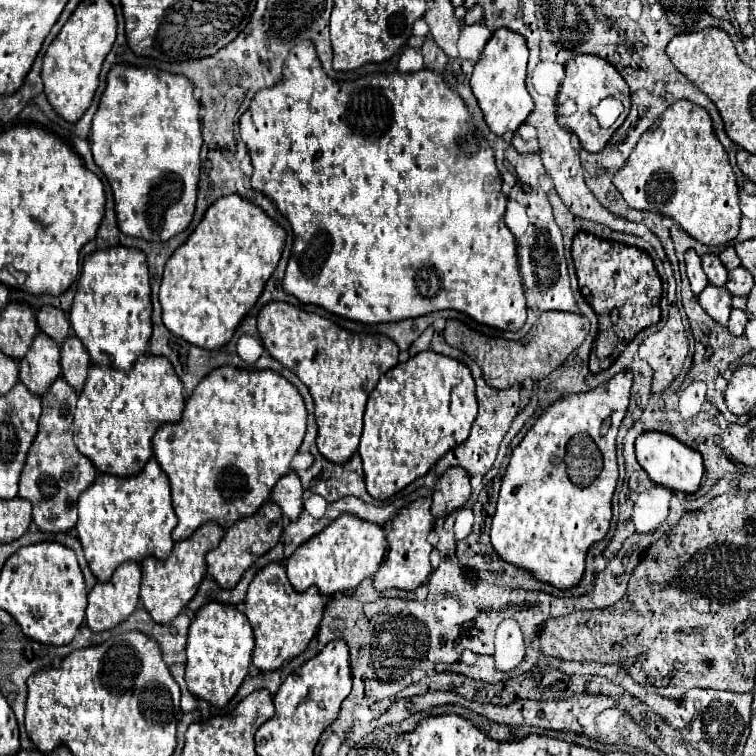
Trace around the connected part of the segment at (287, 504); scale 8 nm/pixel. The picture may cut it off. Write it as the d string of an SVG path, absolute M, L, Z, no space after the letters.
M288 471L284 477L278 479L278 483L272 489L272 501L280 505L282 513L296 521L302 511L302 485L300 477L294 471Z

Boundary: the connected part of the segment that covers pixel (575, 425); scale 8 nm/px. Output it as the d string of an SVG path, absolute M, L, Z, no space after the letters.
M626 369L592 391L572 393L554 401L548 409L544 409L544 413L526 431L524 439L514 447L506 475L502 479L502 489L490 527L492 547L502 559L560 589L568 589L580 581L586 565L586 551L592 543L604 539L610 527L610 501L618 481L616 435L628 409L630 387L632 371Z

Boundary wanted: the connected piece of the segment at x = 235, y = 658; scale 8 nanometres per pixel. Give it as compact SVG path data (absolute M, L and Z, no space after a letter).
M210 601L202 605L188 629L186 641L186 685L198 697L214 707L224 707L248 675L254 651L250 621L234 605Z

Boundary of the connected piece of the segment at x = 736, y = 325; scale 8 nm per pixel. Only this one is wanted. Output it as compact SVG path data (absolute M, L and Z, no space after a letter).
M732 309L732 315L730 315L730 323L728 323L728 331L732 335L742 335L744 333L744 327L746 327L746 313L740 311L740 309Z

